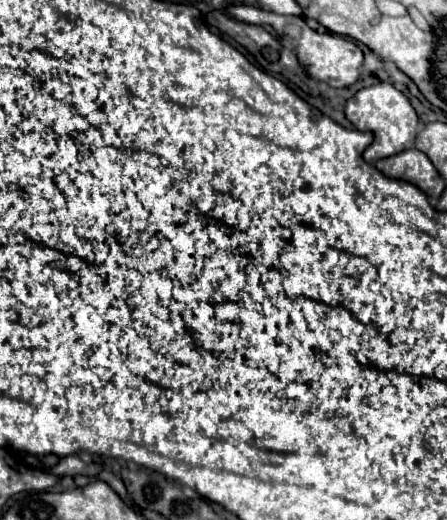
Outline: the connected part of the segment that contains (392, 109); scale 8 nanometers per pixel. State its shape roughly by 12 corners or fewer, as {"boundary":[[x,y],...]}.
{"boundary":[[390,83],[360,89],[346,119],[374,133],[364,159],[414,147],[418,115]]}

